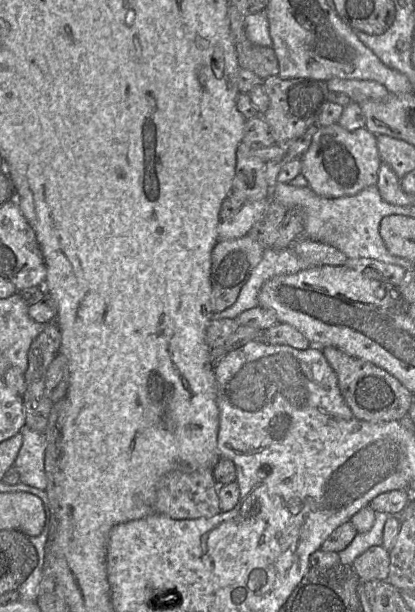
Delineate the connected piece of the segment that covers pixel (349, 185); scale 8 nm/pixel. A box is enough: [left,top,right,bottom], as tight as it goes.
[299,123,381,196]

